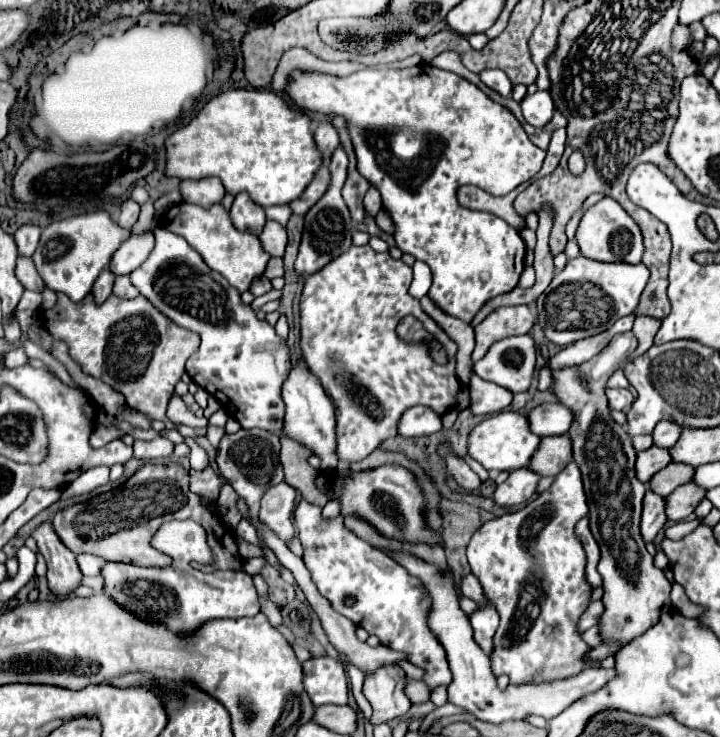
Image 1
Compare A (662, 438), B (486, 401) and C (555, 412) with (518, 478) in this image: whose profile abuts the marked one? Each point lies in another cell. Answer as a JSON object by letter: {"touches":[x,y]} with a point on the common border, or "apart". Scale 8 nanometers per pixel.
{"A":"apart","B":"apart","C":"apart"}

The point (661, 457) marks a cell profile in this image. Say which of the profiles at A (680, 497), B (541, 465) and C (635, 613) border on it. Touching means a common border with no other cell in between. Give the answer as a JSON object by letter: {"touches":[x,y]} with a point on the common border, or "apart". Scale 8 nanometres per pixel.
{"A":"apart","B":"apart","C":{"touches":[634,470]}}

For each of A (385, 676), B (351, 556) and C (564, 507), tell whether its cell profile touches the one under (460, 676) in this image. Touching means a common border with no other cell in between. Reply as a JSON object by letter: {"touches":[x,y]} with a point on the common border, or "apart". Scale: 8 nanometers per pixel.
{"A":"apart","B":{"touches":[427,613]},"C":{"touches":[555,679]}}

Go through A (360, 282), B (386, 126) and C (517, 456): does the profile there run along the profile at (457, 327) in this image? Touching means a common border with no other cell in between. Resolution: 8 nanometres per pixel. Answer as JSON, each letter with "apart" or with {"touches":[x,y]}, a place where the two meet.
{"A":{"touches":[436,322]},"B":{"touches":[444,311]},"C":"apart"}

